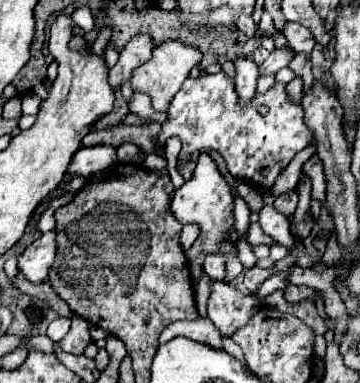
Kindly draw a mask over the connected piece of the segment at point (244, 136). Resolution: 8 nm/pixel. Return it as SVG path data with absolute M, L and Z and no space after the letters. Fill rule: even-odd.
M224 70L188 78L174 94L168 104L162 130L156 136L156 146L164 148L166 140L172 136L178 136L182 142L178 162L188 164L190 156L196 150L212 148L224 158L228 172L236 180L254 184L262 190L272 188L290 160L312 142L312 130L304 124L304 110L300 104L294 104L288 98L284 84L276 82L266 94L256 92L250 104L242 106L234 78L230 78ZM260 104L266 104L270 108L266 116L260 116L256 112Z

